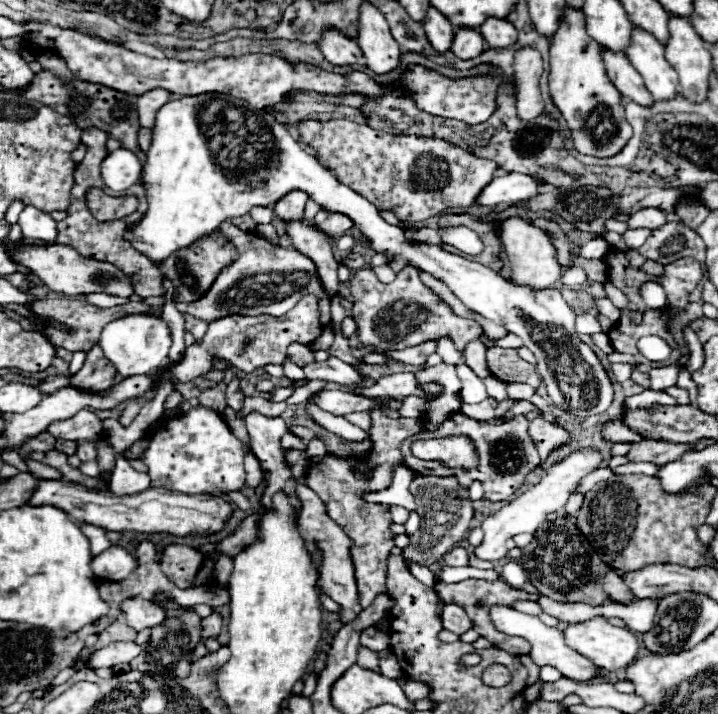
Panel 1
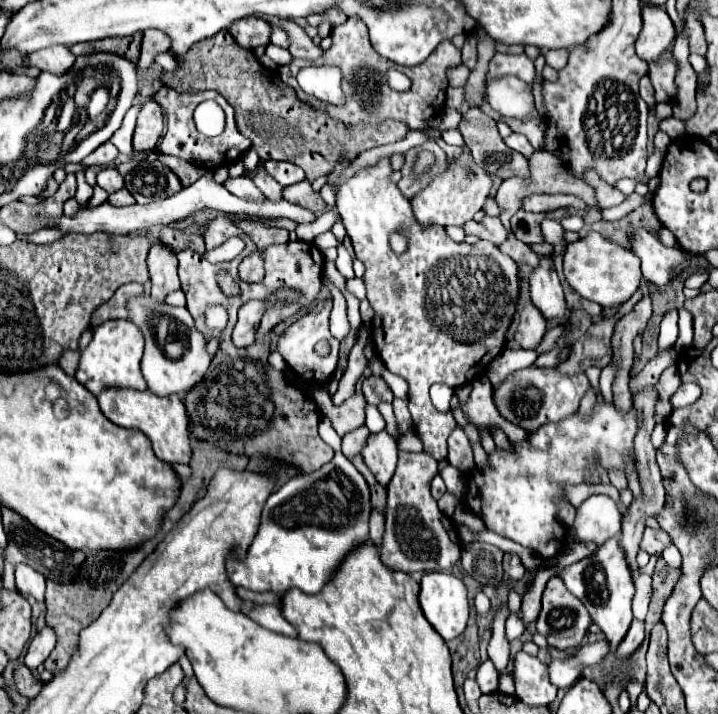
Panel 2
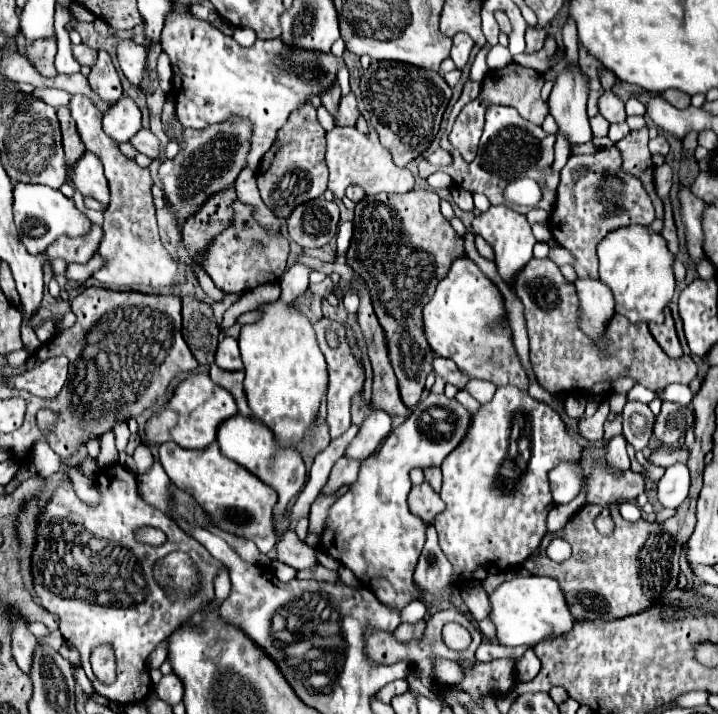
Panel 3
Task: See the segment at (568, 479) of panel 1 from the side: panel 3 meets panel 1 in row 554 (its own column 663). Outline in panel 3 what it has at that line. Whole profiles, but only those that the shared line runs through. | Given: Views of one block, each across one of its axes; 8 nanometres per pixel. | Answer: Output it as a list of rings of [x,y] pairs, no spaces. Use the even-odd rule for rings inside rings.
[[[676,462],[666,468],[664,478],[658,482],[658,500],[662,506],[678,506],[688,496],[690,488],[690,472],[686,462]]]

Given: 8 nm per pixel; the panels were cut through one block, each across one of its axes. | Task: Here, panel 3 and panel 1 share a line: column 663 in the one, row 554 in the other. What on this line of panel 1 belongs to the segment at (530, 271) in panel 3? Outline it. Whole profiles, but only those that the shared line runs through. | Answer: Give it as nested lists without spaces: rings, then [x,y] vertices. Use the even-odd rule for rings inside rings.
[[[394,398],[385,404],[377,404],[369,414],[346,414],[344,418],[364,432],[370,430],[370,442],[372,450],[366,458],[352,458],[352,456],[312,456],[308,458],[308,468],[306,468],[306,478],[304,484],[310,486],[322,498],[326,506],[326,514],[342,526],[344,534],[354,542],[350,548],[350,554],[354,558],[354,572],[356,572],[356,586],[360,594],[360,606],[368,608],[378,594],[386,592],[386,558],[390,554],[390,548],[394,546],[394,532],[390,530],[392,518],[390,518],[390,508],[388,504],[374,504],[366,502],[362,494],[366,492],[380,492],[386,490],[392,484],[392,472],[396,466],[406,466],[404,456],[400,452],[402,442],[408,436],[416,436],[424,430],[422,422],[418,418],[406,418],[406,420],[392,420],[383,414],[383,408],[399,409],[402,400]],[[372,415],[372,418],[370,418]],[[371,426],[371,429],[370,429]],[[318,474],[322,477],[318,477]],[[311,476],[311,477],[310,477]],[[315,476],[315,478],[312,478]]]

